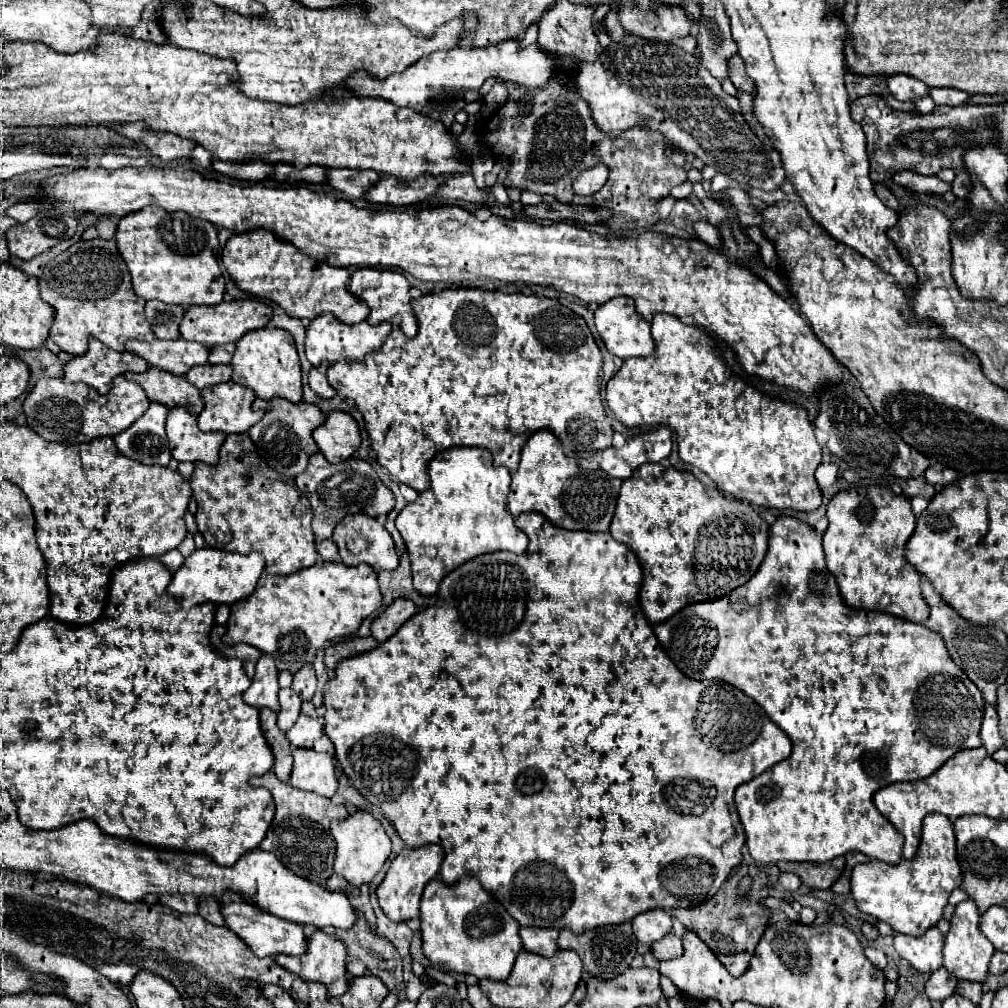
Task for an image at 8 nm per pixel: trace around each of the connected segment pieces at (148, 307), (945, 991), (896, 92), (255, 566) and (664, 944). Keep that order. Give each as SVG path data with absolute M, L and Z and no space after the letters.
M149 300L145 304L145 318L159 340L179 338L179 322L183 314L185 310L181 306L169 306L157 300Z
M939 968L929 976L925 984L925 994L929 996L929 1000L945 1000L955 992L955 986L957 986L957 978L949 974L945 968Z
M893 74L891 78L887 78L887 88L889 92L897 98L897 100L913 100L913 98L921 98L927 94L929 86L919 82L917 78L911 78L907 74Z
M201 548L185 558L183 566L173 574L171 584L167 586L167 592L185 610L203 602L235 604L237 600L247 598L255 590L263 568L265 568L265 558L263 554L257 554L257 552L243 556L243 554L215 550L215 548Z
M667 934L665 938L657 940L655 944L651 944L651 952L657 960L671 960L683 954L683 946L681 946L681 938Z

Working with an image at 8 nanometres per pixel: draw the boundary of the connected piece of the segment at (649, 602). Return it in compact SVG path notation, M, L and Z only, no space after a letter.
M645 463L631 474L631 478L623 480L609 528L611 536L627 544L641 562L643 584L639 590L639 604L651 624L665 622L687 604L725 596L745 584L767 554L767 530L769 524L749 502L729 500L715 488L703 484L695 474L658 463Z

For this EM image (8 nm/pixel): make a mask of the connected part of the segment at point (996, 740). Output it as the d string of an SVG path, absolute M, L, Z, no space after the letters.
M985 704L985 716L983 716L983 724L981 724L981 738L983 738L983 746L987 748L989 756L1003 746L1003 738L999 736L999 730L997 730L997 710L991 704Z

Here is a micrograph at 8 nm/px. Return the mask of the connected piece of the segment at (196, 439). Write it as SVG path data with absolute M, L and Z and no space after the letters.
M171 408L167 416L167 438L171 456L179 462L205 462L215 466L219 462L219 448L227 434L203 432L197 426L197 416L183 408Z

